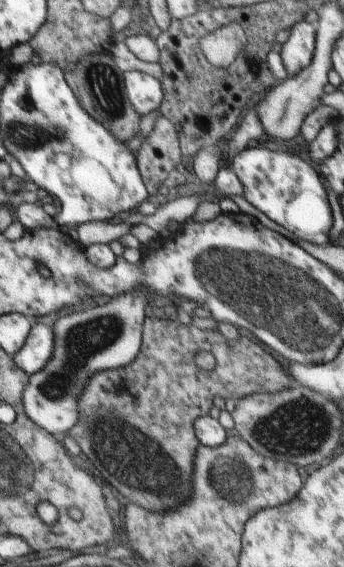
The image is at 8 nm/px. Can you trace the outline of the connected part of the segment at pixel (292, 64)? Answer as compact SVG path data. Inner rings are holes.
M302 22L291 29L291 35L283 43L280 52L289 76L294 76L311 65L315 55L316 37L316 29L311 23Z

